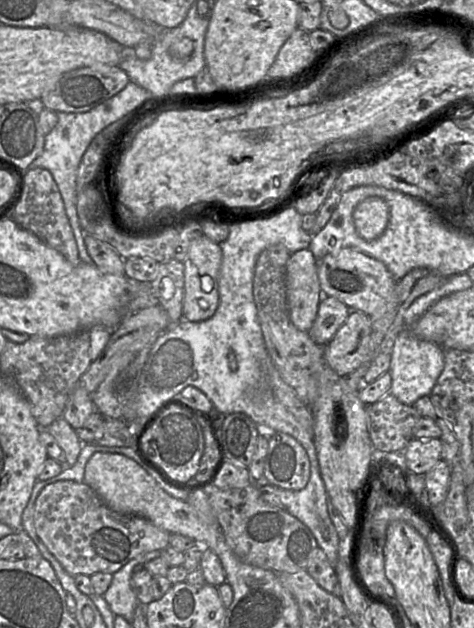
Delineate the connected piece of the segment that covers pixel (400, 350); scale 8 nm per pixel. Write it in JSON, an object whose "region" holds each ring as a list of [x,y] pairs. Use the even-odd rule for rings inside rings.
{"region":[[[406,328],[398,335],[391,351],[388,371],[392,378],[390,394],[401,403],[413,406],[419,398],[430,395],[443,368],[443,348],[416,336],[410,328]]]}

